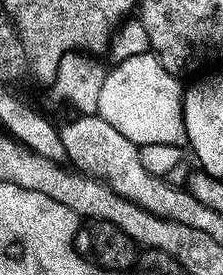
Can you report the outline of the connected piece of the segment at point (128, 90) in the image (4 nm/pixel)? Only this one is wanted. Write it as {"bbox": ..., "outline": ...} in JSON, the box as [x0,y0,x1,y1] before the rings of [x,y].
{"bbox":[98,53,184,144],"outline":[[[152,53],[130,57],[112,68],[102,81],[102,93],[98,96],[99,115],[110,121],[110,125],[114,125],[114,129],[118,129],[118,133],[131,143],[183,144],[184,101],[180,79],[168,72]]]}

